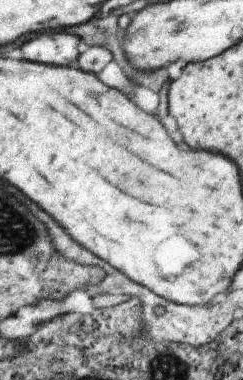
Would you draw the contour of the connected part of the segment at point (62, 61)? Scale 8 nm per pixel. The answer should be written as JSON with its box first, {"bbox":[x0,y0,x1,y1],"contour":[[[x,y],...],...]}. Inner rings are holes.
{"bbox":[20,32,81,66],"contour":[[[66,32],[40,34],[20,46],[20,58],[54,66],[74,66],[81,47],[79,38]]]}

